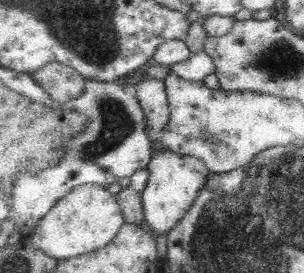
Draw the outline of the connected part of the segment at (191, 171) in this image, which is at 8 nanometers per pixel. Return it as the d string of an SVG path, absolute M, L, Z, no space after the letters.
M158 148L154 153L147 169L150 172L150 180L146 189L141 192L145 220L155 234L164 234L164 232L168 234L184 220L212 172L207 163L199 158L184 156L162 148Z

